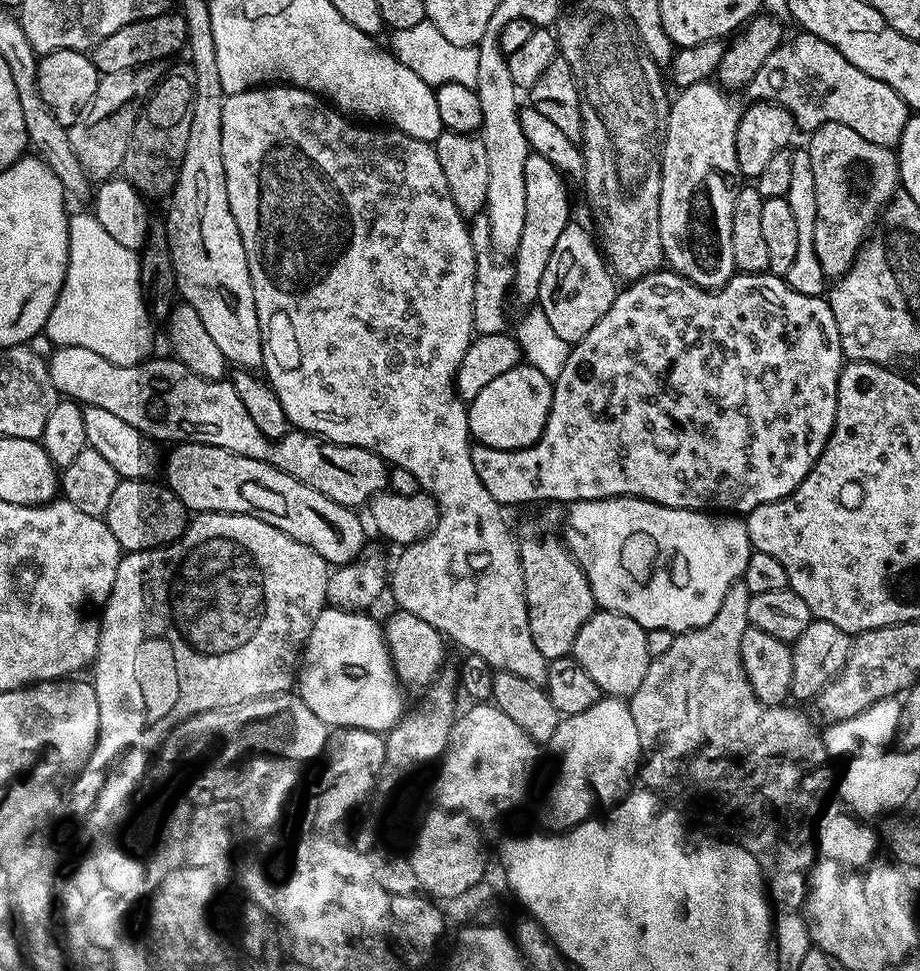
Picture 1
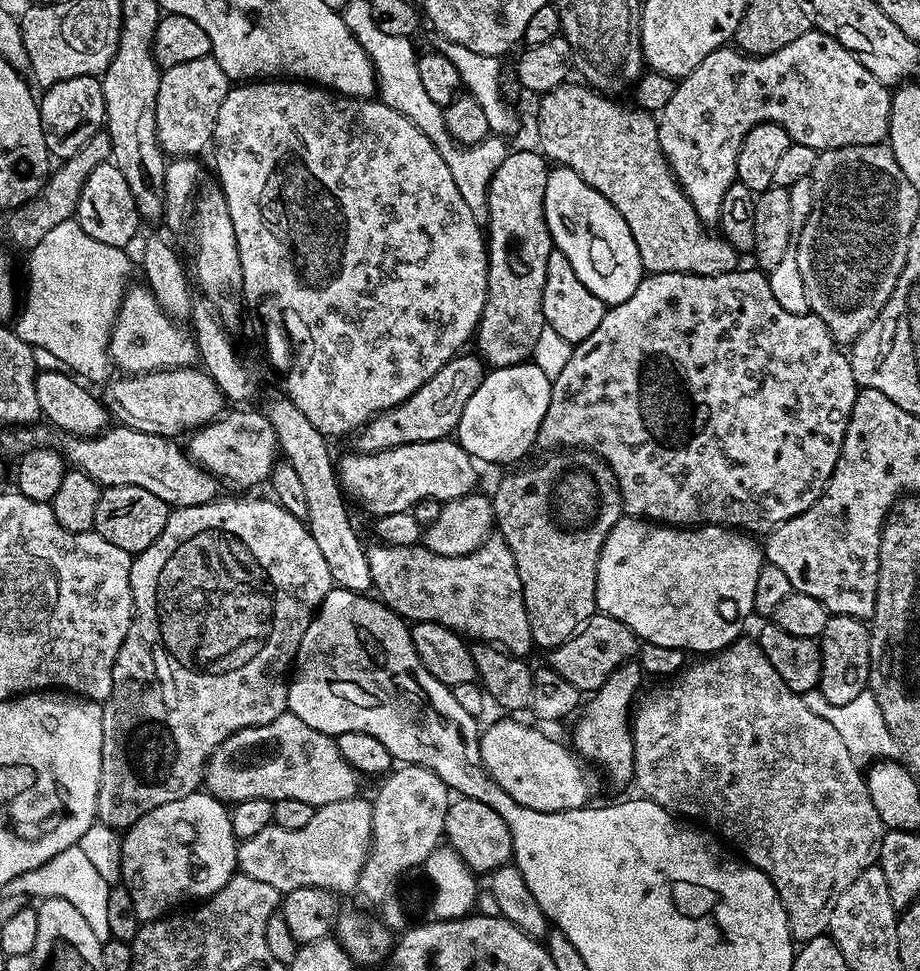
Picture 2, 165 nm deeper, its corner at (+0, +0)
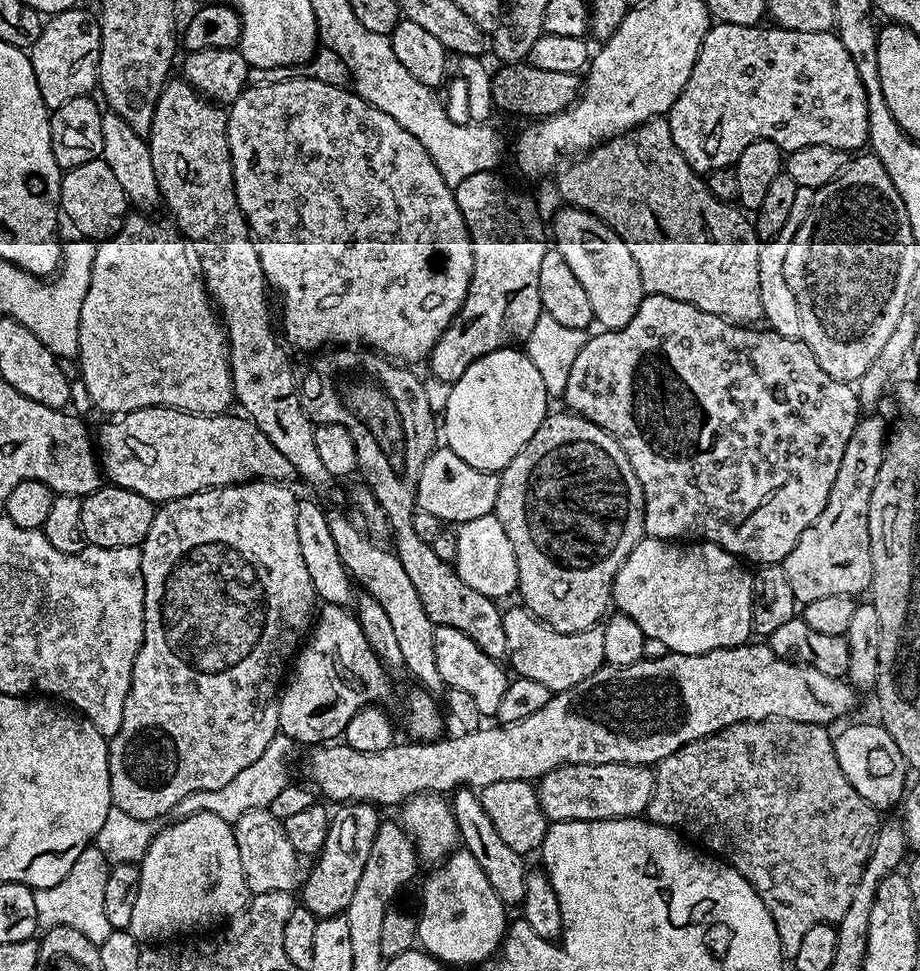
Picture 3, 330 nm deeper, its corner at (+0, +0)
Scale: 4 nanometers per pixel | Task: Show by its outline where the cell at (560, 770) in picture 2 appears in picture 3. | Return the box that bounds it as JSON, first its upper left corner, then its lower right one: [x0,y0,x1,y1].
[536,764,655,822]

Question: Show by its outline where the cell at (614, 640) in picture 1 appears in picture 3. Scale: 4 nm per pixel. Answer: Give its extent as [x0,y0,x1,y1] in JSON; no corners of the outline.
[504,606,606,693]

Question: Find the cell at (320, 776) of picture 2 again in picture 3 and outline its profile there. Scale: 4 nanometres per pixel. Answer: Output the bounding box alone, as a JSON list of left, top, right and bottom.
[308,642,857,806]

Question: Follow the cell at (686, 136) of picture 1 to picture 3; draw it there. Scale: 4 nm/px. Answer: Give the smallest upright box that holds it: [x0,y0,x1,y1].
[666,23,868,174]

